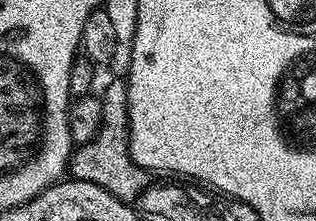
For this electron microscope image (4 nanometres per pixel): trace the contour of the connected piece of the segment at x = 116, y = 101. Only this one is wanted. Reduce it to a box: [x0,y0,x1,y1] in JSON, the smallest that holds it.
[69,79,153,203]

